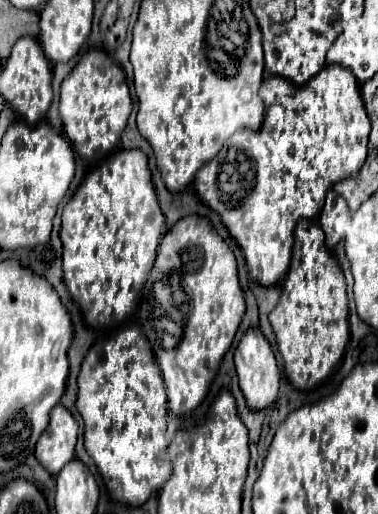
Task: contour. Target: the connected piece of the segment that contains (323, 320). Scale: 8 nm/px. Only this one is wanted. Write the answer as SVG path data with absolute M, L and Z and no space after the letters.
M299 220L291 266L279 304L269 316L277 348L285 362L289 382L299 390L311 390L323 382L343 358L349 342L349 308L345 276L339 262L325 248L325 236L317 220Z

